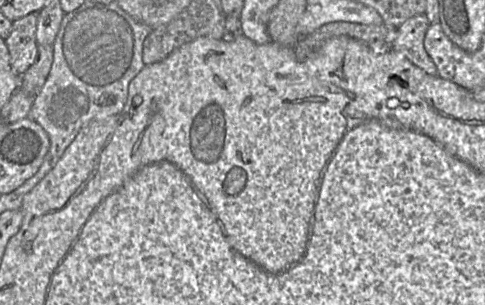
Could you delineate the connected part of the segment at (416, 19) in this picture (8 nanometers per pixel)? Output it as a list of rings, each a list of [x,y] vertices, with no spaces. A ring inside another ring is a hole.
[[[425,13],[410,18],[398,27],[393,49],[427,74],[438,76],[437,67],[424,47],[424,38],[430,25]]]

